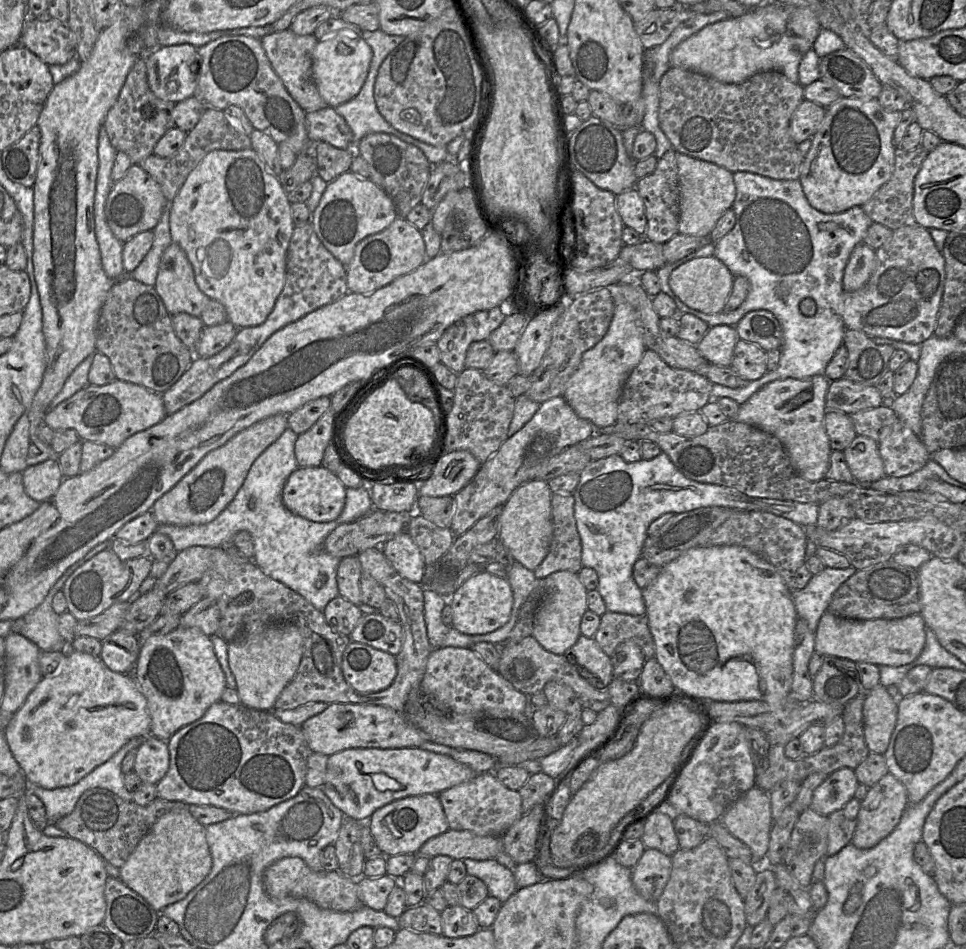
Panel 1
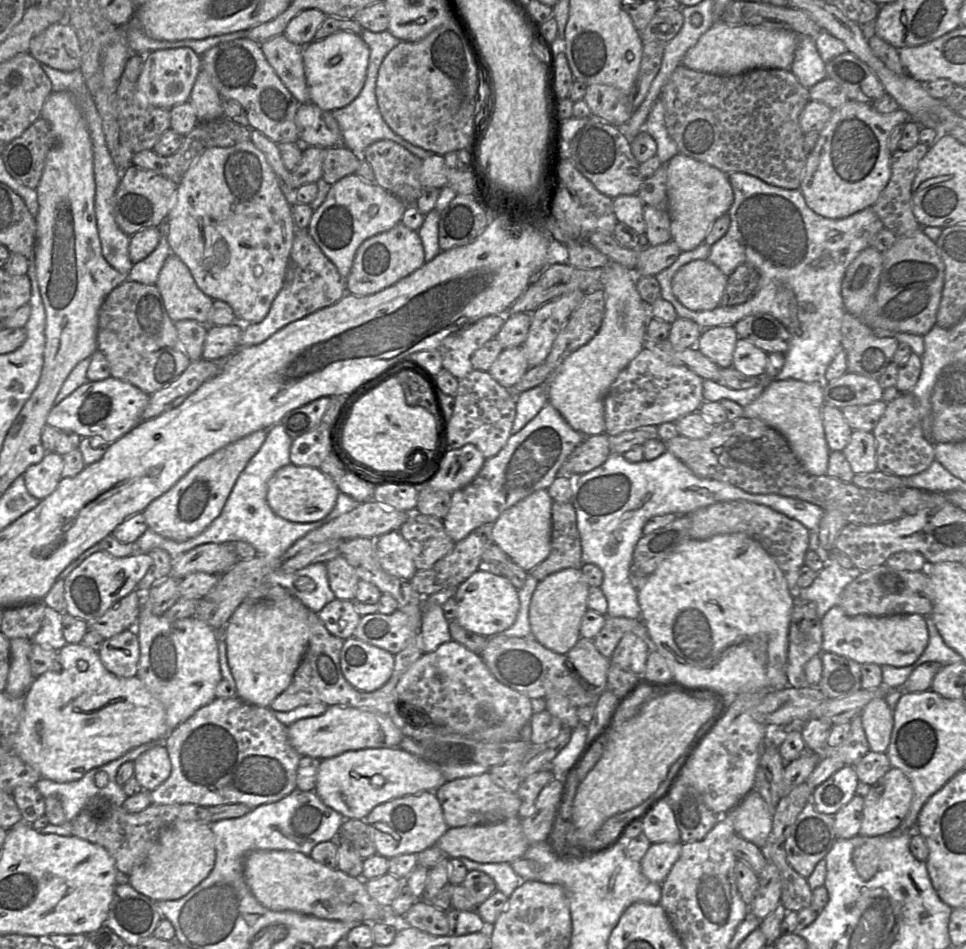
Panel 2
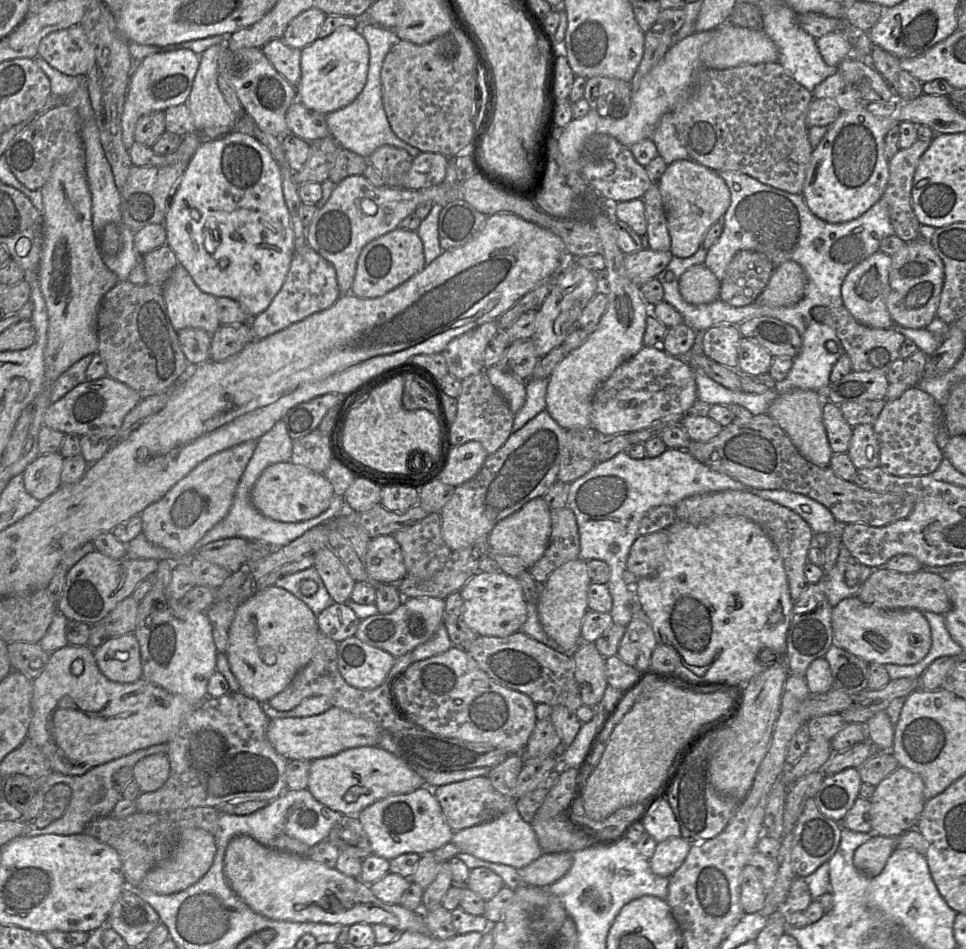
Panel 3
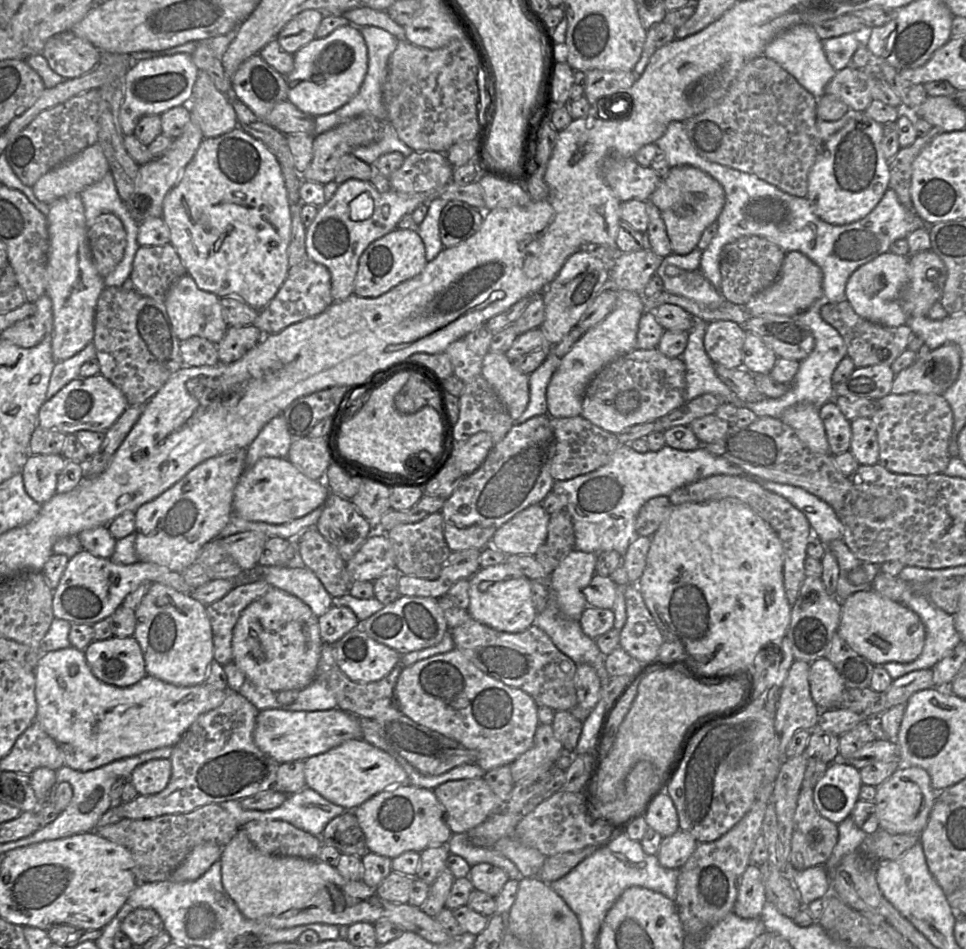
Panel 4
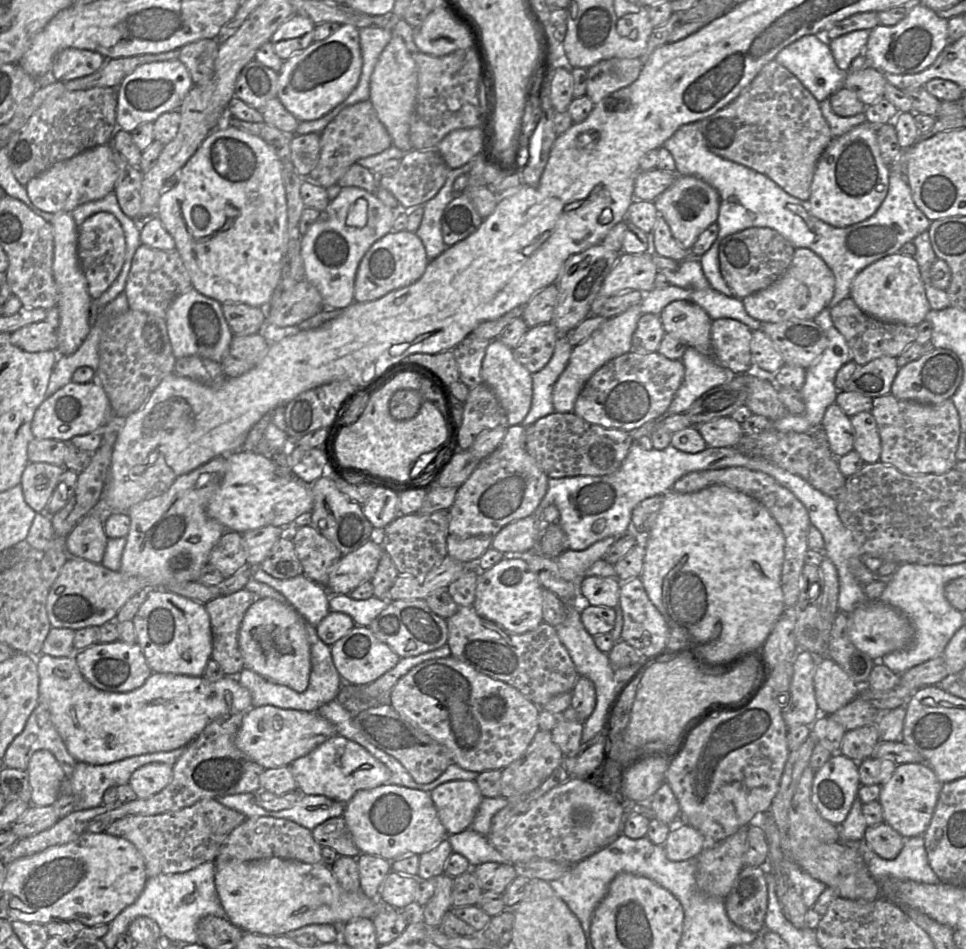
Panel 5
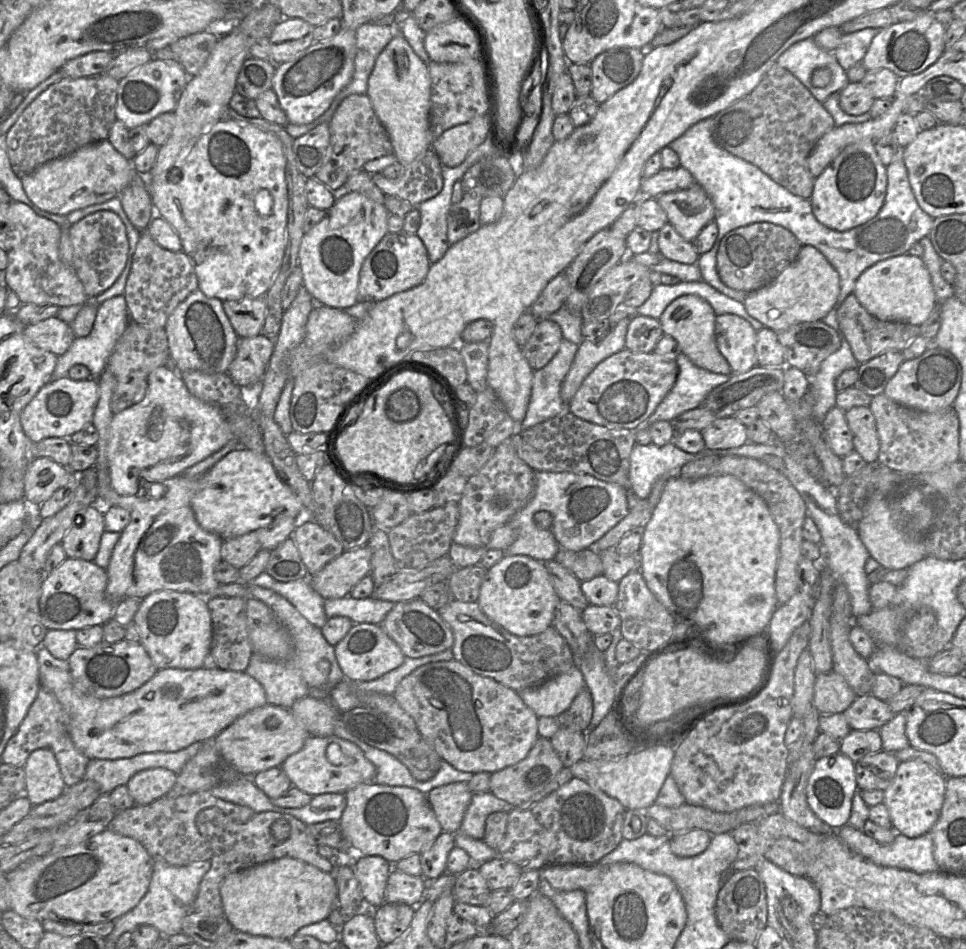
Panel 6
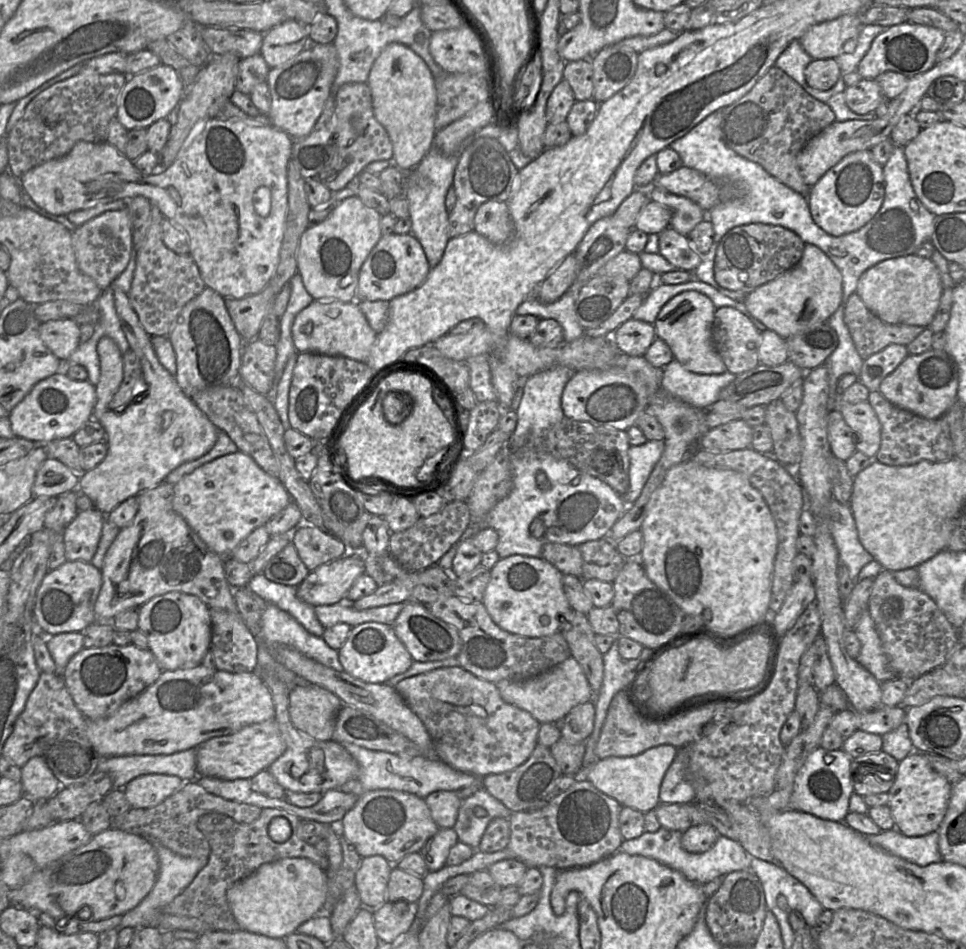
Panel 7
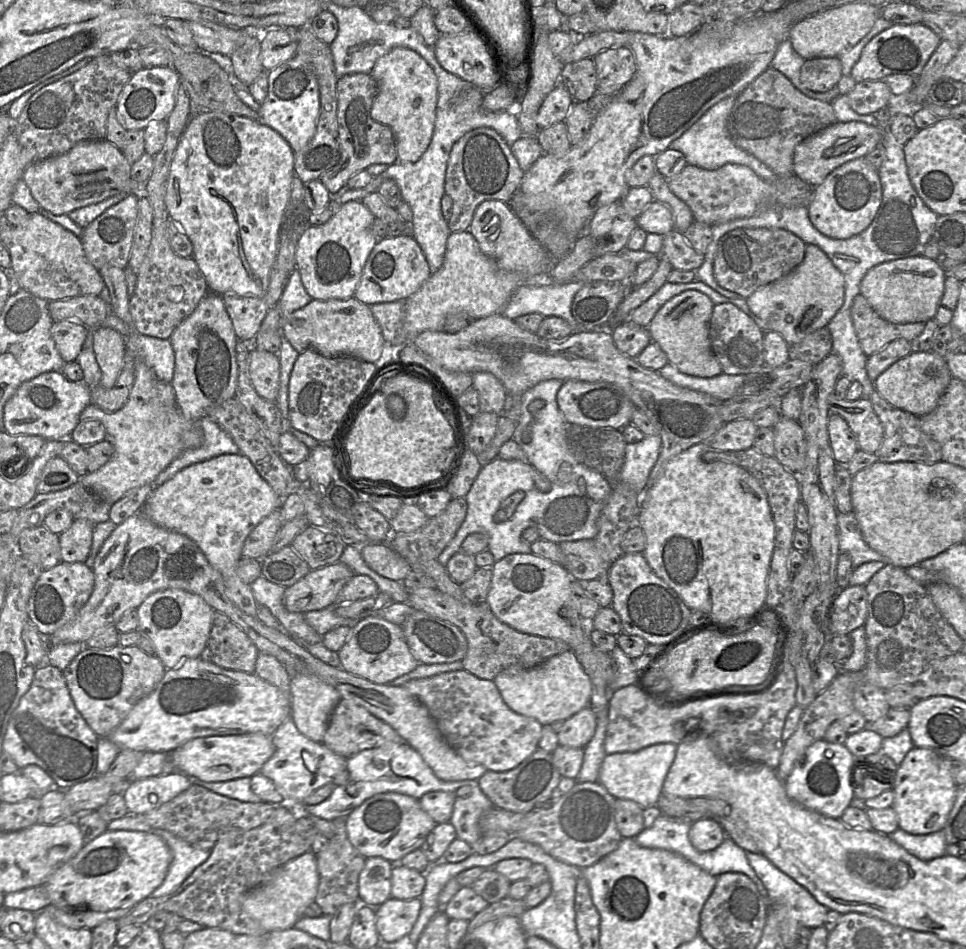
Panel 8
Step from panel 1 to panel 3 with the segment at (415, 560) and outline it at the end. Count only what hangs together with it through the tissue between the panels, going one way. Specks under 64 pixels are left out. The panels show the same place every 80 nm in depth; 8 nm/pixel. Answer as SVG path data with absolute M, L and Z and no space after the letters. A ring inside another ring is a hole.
M380 535L370 540L365 570L377 583L397 585L407 576L400 545L393 535Z

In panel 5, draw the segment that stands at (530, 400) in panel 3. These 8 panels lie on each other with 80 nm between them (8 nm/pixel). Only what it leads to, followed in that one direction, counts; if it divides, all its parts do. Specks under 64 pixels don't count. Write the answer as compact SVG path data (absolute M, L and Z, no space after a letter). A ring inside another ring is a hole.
M559 336L550 361L540 371L532 374L532 402L528 414L520 423L523 427L555 412L552 402L554 384L565 370L572 350L567 337Z

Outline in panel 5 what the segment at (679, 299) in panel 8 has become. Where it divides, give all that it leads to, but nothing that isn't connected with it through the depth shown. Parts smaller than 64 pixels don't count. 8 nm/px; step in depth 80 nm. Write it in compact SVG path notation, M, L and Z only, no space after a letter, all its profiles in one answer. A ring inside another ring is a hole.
M684 300L674 301L662 310L659 318L665 333L705 356L713 357L710 336L713 320L699 305Z

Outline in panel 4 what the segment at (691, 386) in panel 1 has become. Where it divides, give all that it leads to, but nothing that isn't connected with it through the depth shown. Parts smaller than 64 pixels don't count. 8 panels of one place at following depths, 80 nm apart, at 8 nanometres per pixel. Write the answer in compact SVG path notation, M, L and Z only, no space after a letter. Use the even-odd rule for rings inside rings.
M657 347L635 349L610 362L592 378L583 396L580 416L608 432L619 434L684 405L685 388L686 367L681 357L669 358Z

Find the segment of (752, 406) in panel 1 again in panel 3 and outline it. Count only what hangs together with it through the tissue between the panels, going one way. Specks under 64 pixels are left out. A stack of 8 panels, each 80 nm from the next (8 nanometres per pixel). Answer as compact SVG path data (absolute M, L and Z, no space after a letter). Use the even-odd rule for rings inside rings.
M793 389L778 396L767 414L786 432L798 451L811 463L826 467L833 455L822 419L823 394L813 390Z

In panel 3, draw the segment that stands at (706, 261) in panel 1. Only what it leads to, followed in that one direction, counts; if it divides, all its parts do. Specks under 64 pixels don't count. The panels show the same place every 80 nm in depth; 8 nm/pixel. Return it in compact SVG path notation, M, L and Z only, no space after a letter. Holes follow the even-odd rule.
M704 264L694 265L680 277L679 291L691 304L708 304L720 297L721 281Z

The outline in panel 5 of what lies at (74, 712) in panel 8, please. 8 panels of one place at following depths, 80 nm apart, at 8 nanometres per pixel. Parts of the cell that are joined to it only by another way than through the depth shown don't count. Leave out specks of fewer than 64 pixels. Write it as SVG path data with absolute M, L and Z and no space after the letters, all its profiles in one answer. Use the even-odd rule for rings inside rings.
M39 702L28 717L23 730L8 745L2 767L26 770L32 754L41 749L51 752L66 778L71 777L78 762L68 752L47 707Z

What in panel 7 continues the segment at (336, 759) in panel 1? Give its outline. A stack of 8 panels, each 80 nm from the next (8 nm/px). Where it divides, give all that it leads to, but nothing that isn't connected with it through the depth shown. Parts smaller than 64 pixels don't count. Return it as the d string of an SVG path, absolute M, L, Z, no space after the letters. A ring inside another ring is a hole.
M263 674L262 680L272 695L274 717L286 743L285 752L267 769L279 784L287 792L324 793L331 789L340 789L349 779L357 778L358 763L342 744L332 739L319 741L306 737L294 727L289 715L289 688L274 674Z

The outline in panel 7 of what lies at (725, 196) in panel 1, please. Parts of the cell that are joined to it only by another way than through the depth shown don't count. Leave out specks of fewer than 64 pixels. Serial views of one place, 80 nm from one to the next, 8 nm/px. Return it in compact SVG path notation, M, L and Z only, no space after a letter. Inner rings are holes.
M654 185L647 190L647 194L649 199L671 211L670 227L686 237L698 223L707 218L707 212L686 197L672 194Z

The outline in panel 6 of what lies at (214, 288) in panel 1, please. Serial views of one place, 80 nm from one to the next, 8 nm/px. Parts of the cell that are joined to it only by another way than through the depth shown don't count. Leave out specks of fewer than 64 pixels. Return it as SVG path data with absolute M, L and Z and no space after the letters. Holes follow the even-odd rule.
M218 121L205 131L172 167L163 173L146 176L146 185L151 196L155 215L165 219L177 232L182 251L190 258L198 279L198 289L209 298L243 300L265 297L282 265L286 250L286 226L288 223L288 185L286 181L286 157L277 136L255 126L233 121Z

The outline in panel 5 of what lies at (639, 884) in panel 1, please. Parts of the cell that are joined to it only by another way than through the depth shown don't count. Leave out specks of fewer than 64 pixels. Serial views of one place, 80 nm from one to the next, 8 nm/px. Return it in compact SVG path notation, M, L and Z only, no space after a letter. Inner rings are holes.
M687 823L670 826L663 844L666 857L671 861L685 861L697 857L707 846L705 837Z

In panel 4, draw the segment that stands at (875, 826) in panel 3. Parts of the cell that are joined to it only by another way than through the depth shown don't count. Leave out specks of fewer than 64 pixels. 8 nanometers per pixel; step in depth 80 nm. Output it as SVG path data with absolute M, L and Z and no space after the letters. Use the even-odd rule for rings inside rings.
M900 766L892 776L877 786L876 790L873 803L879 828L890 834L920 835L928 823L937 796L928 773L919 767Z

